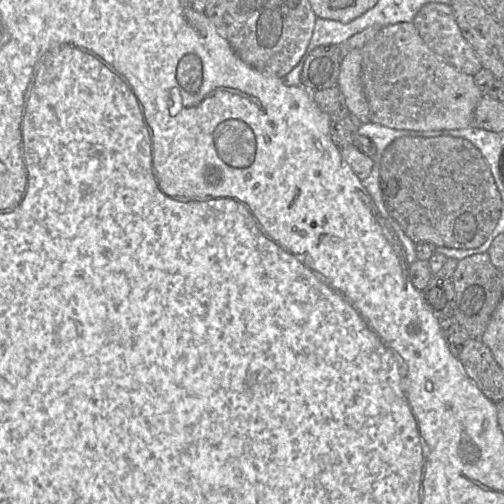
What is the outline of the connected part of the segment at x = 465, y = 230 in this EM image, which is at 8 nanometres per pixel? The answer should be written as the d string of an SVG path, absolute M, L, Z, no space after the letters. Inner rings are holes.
M442 136L436 138L424 137L401 137L392 141L384 150L383 154L379 154L376 158L376 166L373 164L370 175L362 180L363 186L372 197L379 212L386 218L394 218L406 235L415 243L430 243L436 247L447 247L456 249L472 249L483 245L495 227L503 212L503 202L501 194L496 186L491 169L486 163L479 149L465 138Z

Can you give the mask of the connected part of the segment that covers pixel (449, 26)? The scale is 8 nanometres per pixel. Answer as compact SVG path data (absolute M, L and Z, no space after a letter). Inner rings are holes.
M436 2L427 3L418 11L413 23L427 46L442 60L472 76L481 70L482 64L479 57L471 44L462 35L450 4Z

